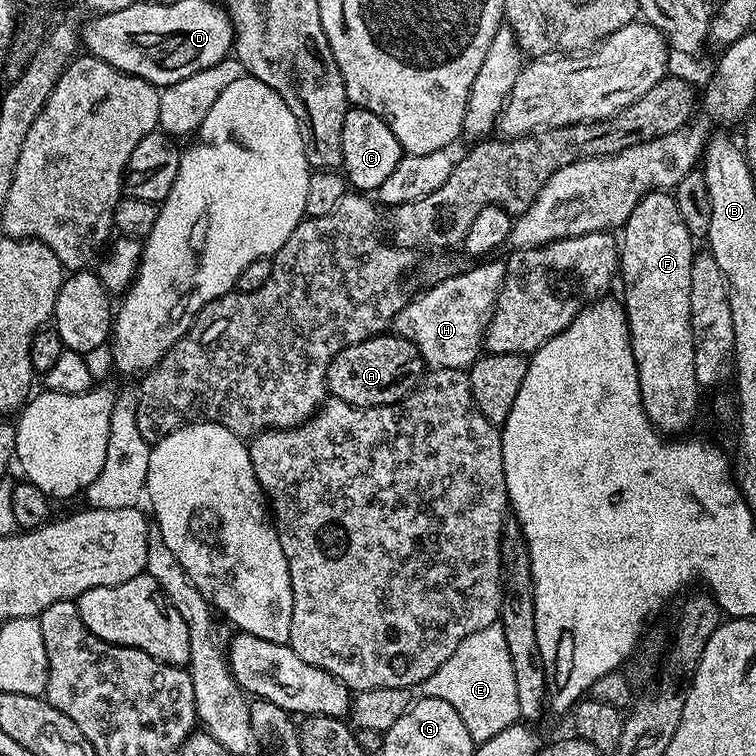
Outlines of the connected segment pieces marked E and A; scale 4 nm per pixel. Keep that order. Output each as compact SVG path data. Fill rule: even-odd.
M499 622L466 637L458 650L454 650L454 654L424 680L422 692L430 698L450 702L450 706L458 710L458 718L462 718L466 730L470 730L470 738L476 746L485 744L494 738L494 734L517 723L520 720L518 686L514 686L510 646L506 646L506 634Z
M381 334L371 336L369 340L363 340L354 346L346 346L334 357L328 367L328 391L335 399L346 402L350 406L373 408L383 404L397 404L399 400L406 399L425 375L424 359L414 342L395 334Z

